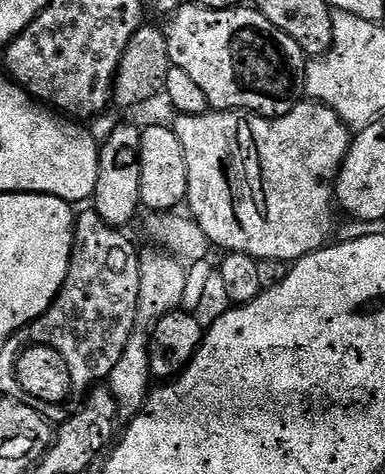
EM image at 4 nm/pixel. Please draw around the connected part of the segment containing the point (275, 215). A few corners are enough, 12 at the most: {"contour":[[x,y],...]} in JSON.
{"contour":[[332,107],[181,115],[211,246],[293,263],[336,229]]}

